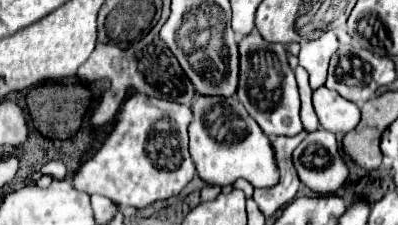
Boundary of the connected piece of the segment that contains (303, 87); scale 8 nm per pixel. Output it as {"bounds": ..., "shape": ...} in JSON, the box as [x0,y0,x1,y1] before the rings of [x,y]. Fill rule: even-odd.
{"bounds":[295,67,319,131],"shape":[[[297,67],[295,77],[297,77],[297,83],[299,83],[299,93],[301,93],[301,119],[303,119],[305,131],[315,131],[319,121],[317,121],[317,115],[315,115],[315,109],[313,109],[313,103],[311,103],[313,91],[309,87],[307,71],[303,67]]]}

